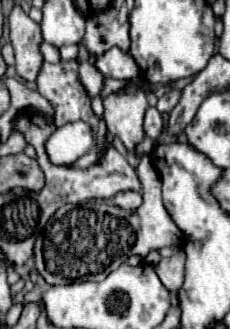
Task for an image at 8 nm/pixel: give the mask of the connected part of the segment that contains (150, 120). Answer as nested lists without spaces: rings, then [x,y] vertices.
[[[149,108],[145,112],[145,134],[155,140],[161,134],[161,130],[163,130],[163,118],[161,118],[161,114],[155,108]]]

